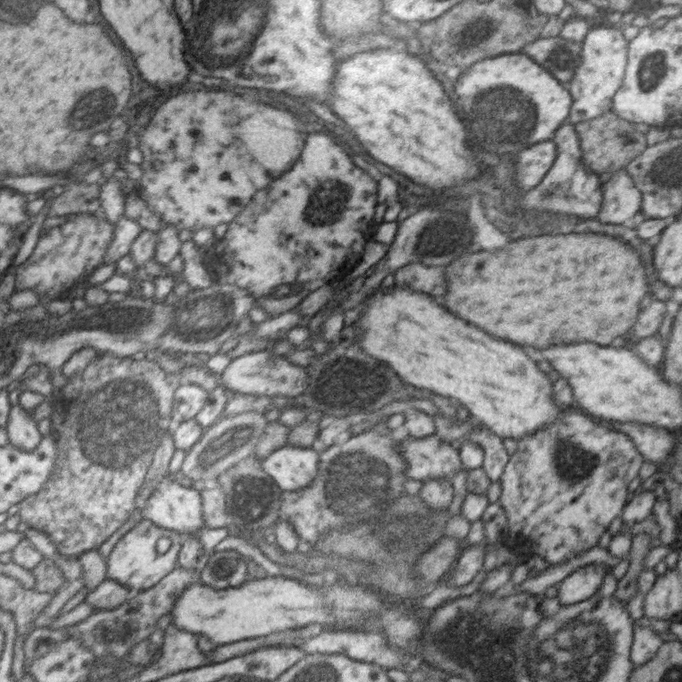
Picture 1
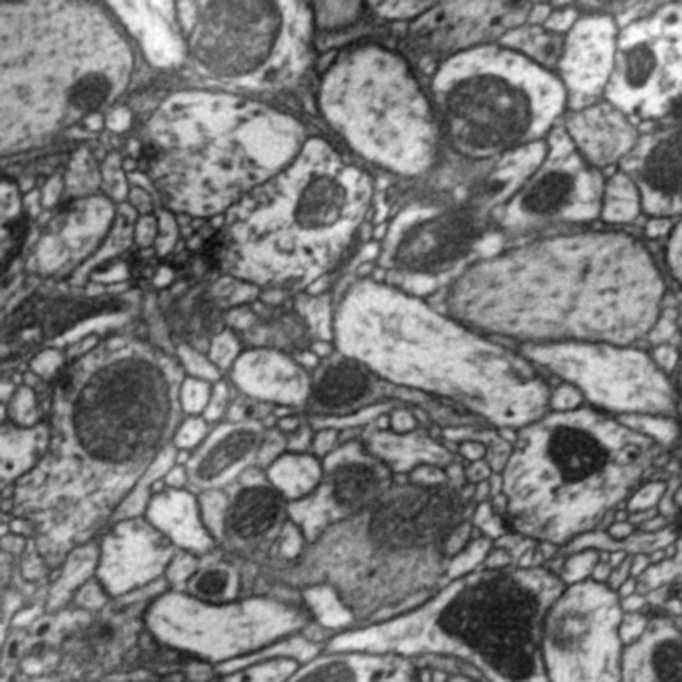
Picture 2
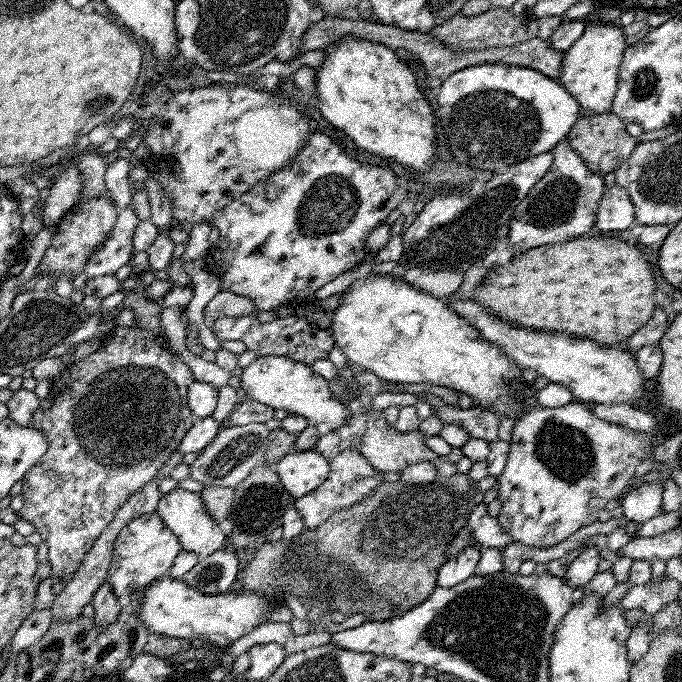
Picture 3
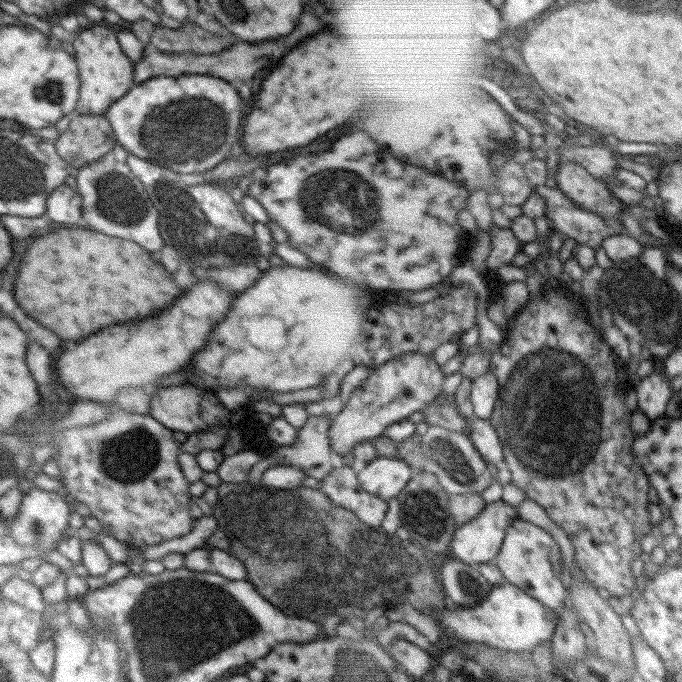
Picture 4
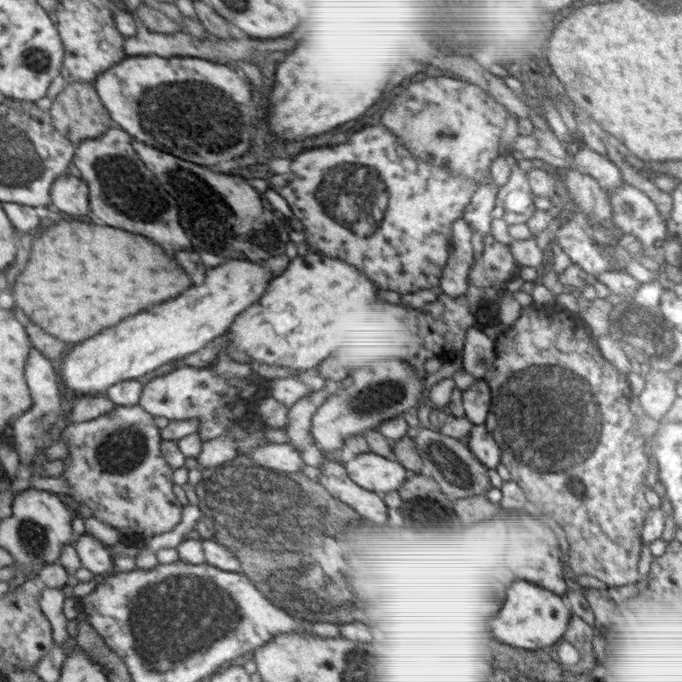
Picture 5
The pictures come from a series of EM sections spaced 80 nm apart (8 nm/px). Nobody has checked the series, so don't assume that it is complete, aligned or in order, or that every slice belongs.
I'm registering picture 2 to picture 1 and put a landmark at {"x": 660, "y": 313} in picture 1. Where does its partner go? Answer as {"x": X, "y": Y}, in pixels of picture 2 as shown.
{"x": 674, "y": 315}

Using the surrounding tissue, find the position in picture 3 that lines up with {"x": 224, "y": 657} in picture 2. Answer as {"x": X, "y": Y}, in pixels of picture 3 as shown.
{"x": 222, "y": 646}

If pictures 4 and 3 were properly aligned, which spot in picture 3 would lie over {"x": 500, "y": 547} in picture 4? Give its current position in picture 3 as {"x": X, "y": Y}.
{"x": 176, "y": 538}

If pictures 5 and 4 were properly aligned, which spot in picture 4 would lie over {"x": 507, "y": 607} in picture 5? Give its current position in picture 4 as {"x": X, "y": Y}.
{"x": 493, "y": 605}

